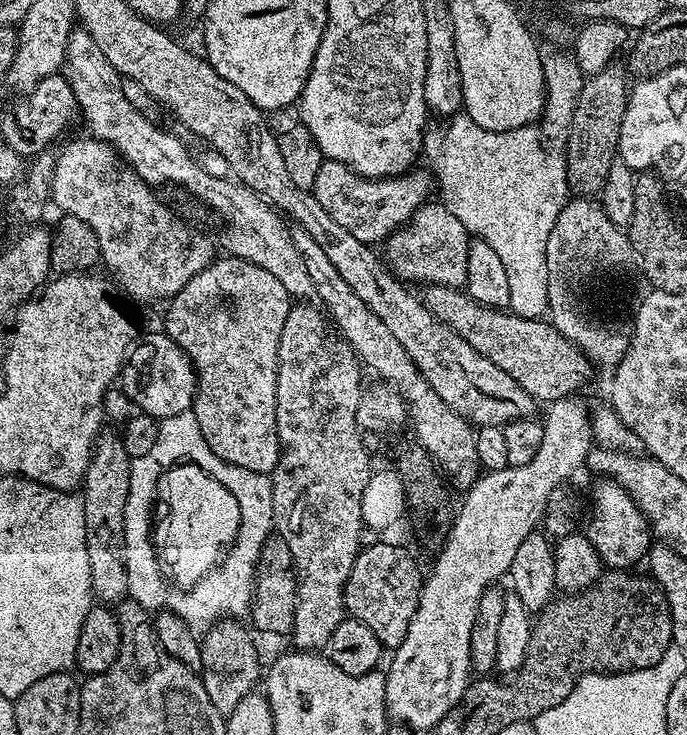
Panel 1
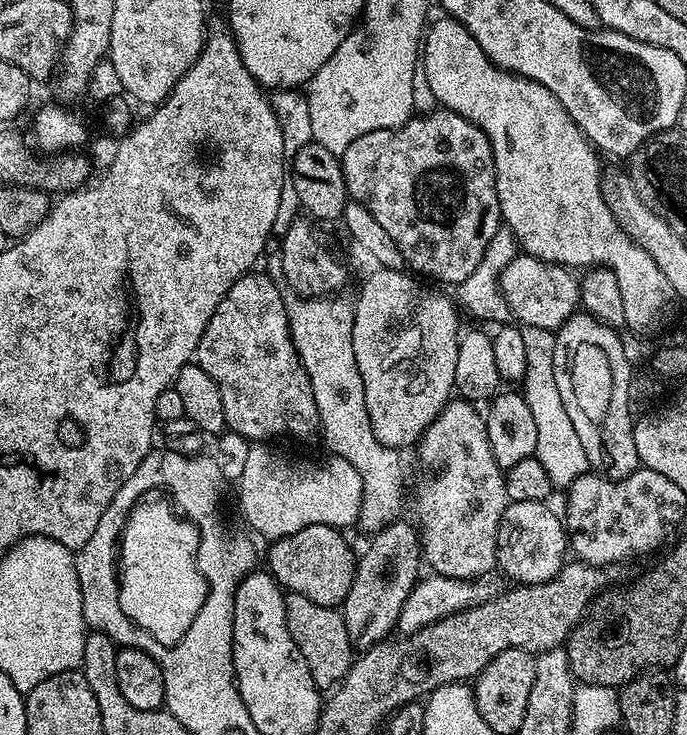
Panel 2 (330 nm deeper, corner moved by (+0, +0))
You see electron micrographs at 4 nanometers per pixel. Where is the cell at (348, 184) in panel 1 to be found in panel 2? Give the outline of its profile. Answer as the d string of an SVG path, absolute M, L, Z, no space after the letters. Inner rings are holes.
M442 107L407 120L401 128L362 134L362 138L354 138L342 153L349 197L364 206L394 238L405 265L421 277L429 276L424 277L429 281L441 280L452 286L466 282L478 270L490 238L502 227L493 162L492 144L484 131Z

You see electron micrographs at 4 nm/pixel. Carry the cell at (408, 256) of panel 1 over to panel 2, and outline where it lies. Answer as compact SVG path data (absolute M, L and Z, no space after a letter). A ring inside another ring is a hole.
M518 254L506 270L502 270L500 293L504 295L509 313L529 329L558 329L573 316L580 304L580 282L569 269L563 264L551 264L527 254Z

